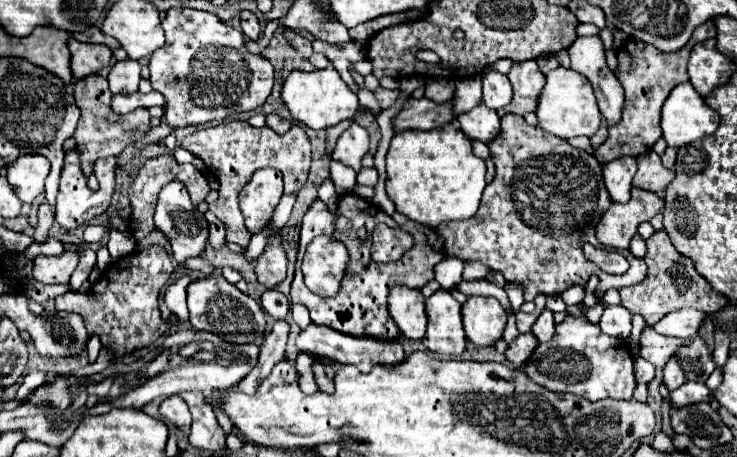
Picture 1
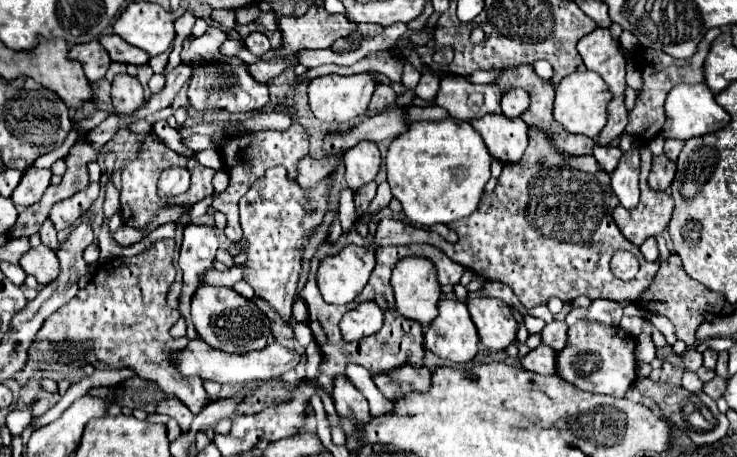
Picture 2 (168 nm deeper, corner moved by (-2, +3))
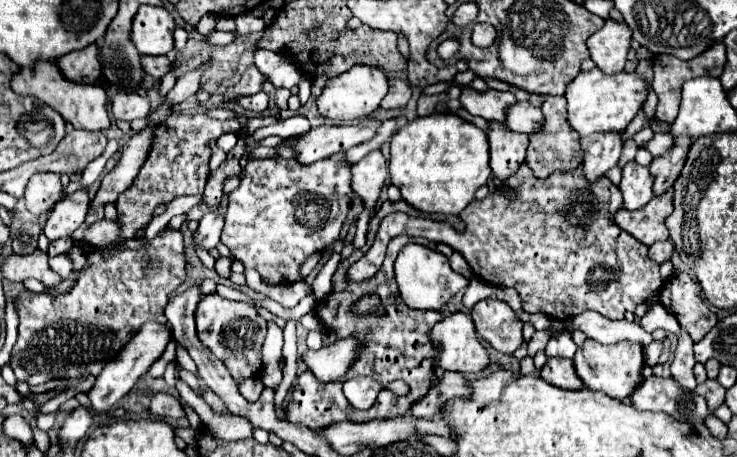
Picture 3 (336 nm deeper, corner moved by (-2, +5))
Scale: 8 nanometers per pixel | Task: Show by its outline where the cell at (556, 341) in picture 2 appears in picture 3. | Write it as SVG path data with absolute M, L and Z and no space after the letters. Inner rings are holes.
M564 330L562 334L550 338L550 342L548 342L544 352L546 352L546 358L574 358L576 344L572 342L570 332Z

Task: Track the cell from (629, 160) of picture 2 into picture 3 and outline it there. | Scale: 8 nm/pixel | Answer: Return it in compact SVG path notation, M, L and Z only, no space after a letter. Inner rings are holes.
M628 162L622 170L622 182L620 190L624 196L624 208L626 210L640 210L652 200L652 184L654 176L648 168L638 166L636 162Z

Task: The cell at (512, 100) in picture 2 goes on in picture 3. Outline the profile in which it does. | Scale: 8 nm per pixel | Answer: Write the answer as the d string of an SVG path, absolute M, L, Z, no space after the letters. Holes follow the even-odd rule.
M518 102L514 108L508 108L508 122L506 126L512 132L522 132L522 134L532 134L534 130L542 130L544 114L540 108L532 106L530 102Z

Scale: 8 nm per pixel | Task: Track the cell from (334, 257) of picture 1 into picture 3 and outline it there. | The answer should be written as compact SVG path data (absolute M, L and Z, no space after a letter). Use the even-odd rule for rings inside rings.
M522 164L516 176L504 184L516 188L518 198L510 200L502 192L494 192L480 202L473 200L460 212L466 224L462 234L448 222L412 218L402 212L388 214L378 228L370 252L348 270L350 280L370 280L370 272L382 266L386 244L394 236L408 234L452 246L484 282L516 288L526 312L542 312L554 320L566 320L586 310L596 310L610 320L622 320L626 312L634 312L638 304L662 286L660 266L650 260L648 246L638 244L638 240L626 236L614 224L614 214L622 208L622 194L608 178L598 180L594 188L586 188L582 166L568 174L556 172L552 182L552 176L546 180L534 178L528 164Z

